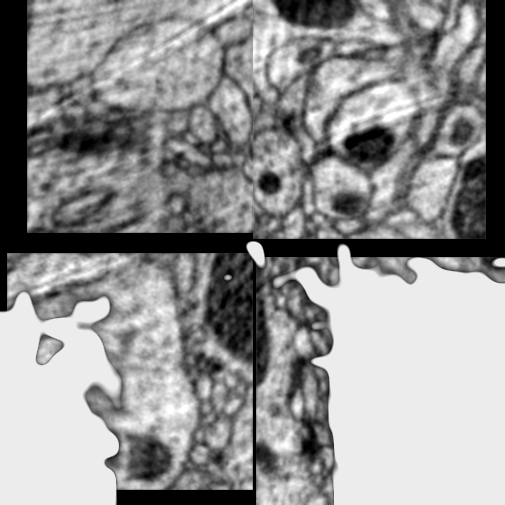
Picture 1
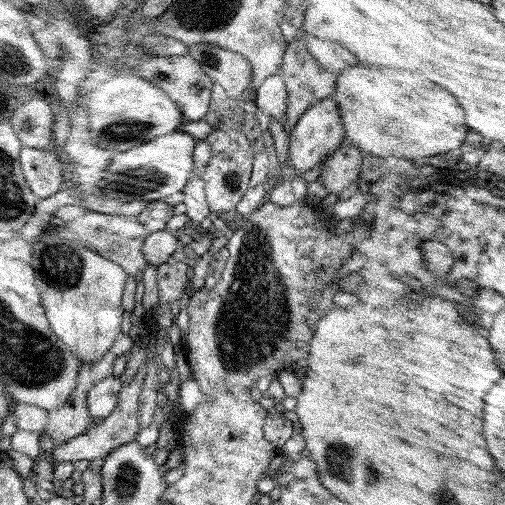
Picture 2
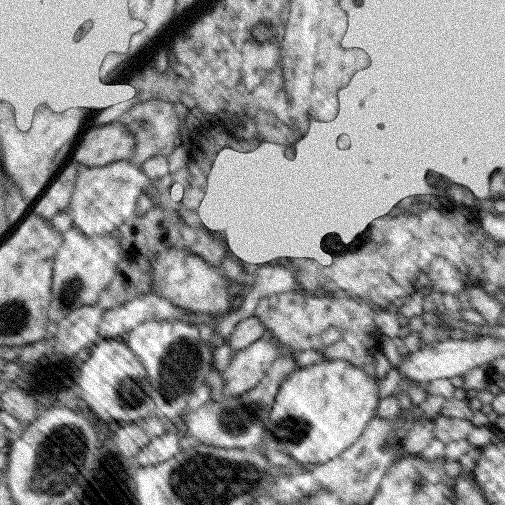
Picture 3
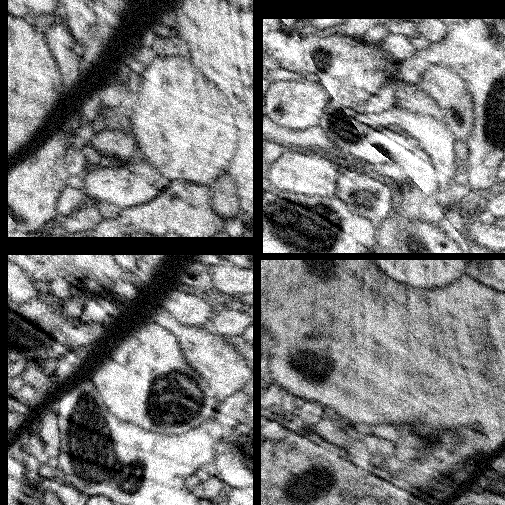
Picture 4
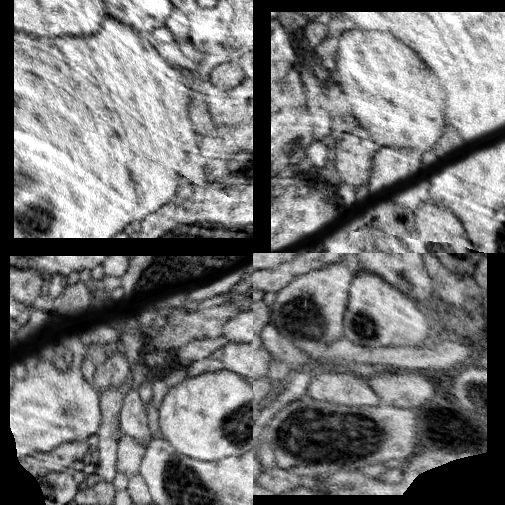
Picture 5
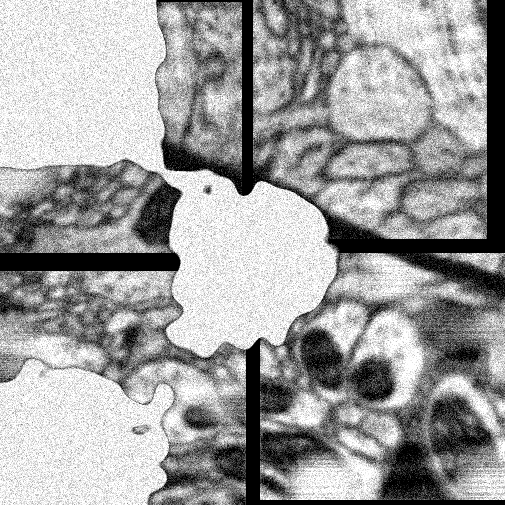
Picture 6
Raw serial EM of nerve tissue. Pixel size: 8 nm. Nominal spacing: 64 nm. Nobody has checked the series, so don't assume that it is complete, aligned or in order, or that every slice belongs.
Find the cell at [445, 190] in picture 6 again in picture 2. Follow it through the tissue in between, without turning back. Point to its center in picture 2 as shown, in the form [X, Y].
[304, 81]

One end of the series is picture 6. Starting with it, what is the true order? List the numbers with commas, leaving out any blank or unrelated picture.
6, 3, 5, 2, 1, 4

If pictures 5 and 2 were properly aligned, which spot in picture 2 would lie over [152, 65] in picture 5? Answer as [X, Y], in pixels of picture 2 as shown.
[463, 340]

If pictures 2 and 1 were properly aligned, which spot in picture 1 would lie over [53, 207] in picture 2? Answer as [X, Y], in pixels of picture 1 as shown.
[421, 226]

